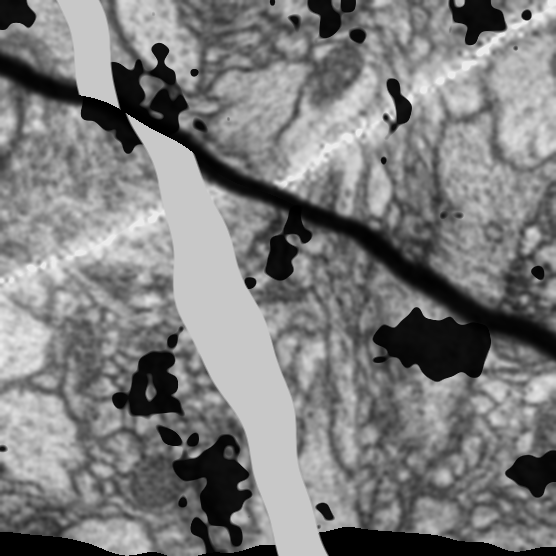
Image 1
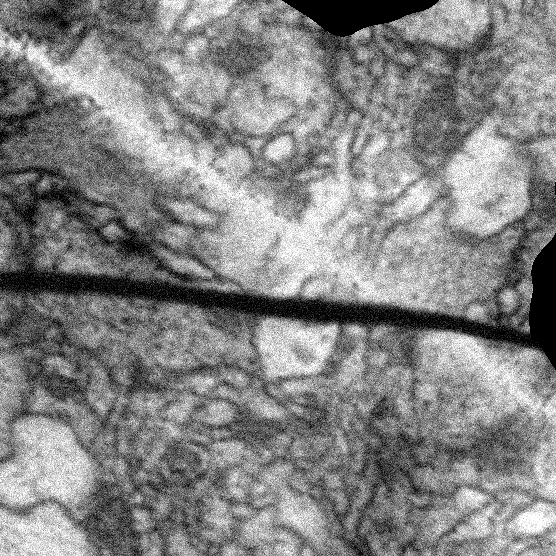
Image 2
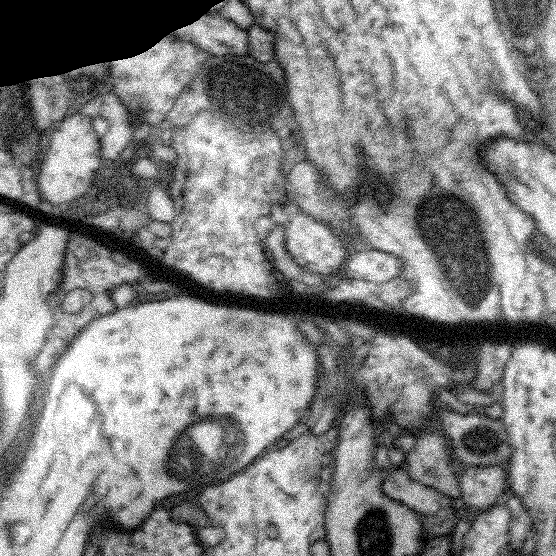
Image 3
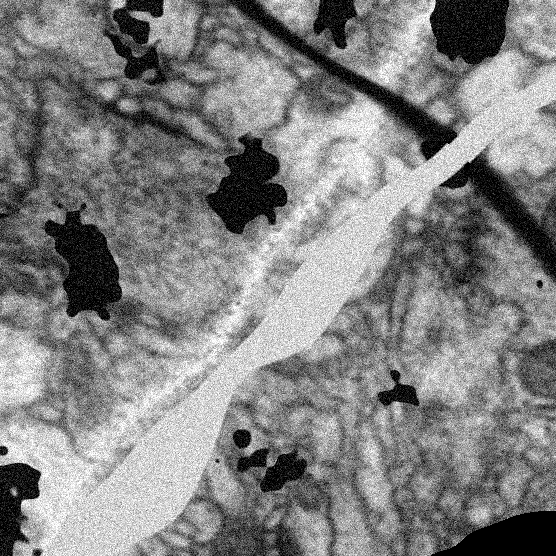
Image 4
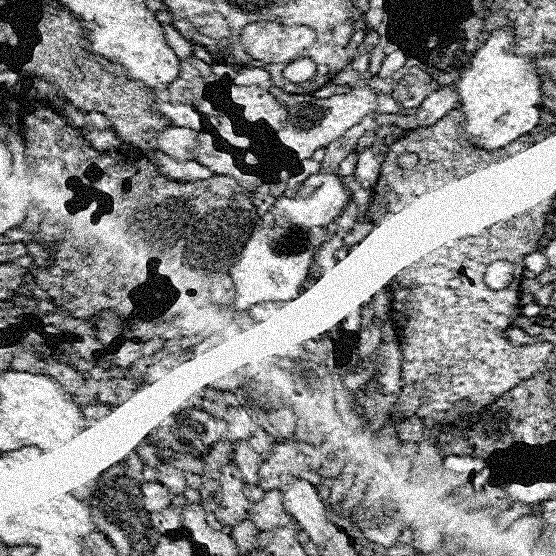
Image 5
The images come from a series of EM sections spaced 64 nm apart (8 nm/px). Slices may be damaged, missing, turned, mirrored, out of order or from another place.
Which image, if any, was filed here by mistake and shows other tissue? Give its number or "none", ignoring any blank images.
3

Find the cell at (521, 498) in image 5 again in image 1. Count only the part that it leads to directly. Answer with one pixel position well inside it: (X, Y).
(539, 390)

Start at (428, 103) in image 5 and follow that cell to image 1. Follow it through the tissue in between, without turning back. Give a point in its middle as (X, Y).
(464, 105)

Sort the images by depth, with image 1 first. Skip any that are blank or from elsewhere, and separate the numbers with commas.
1, 4, 2, 5

